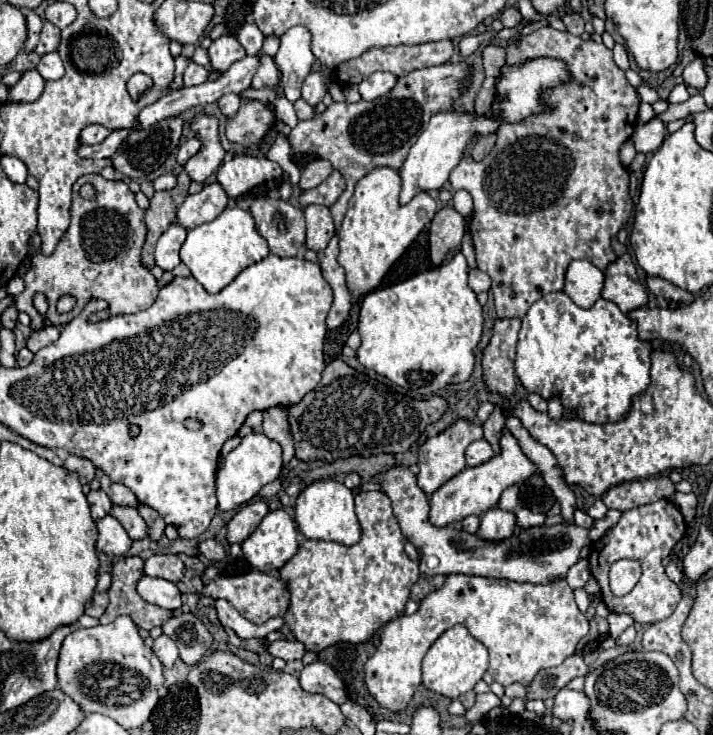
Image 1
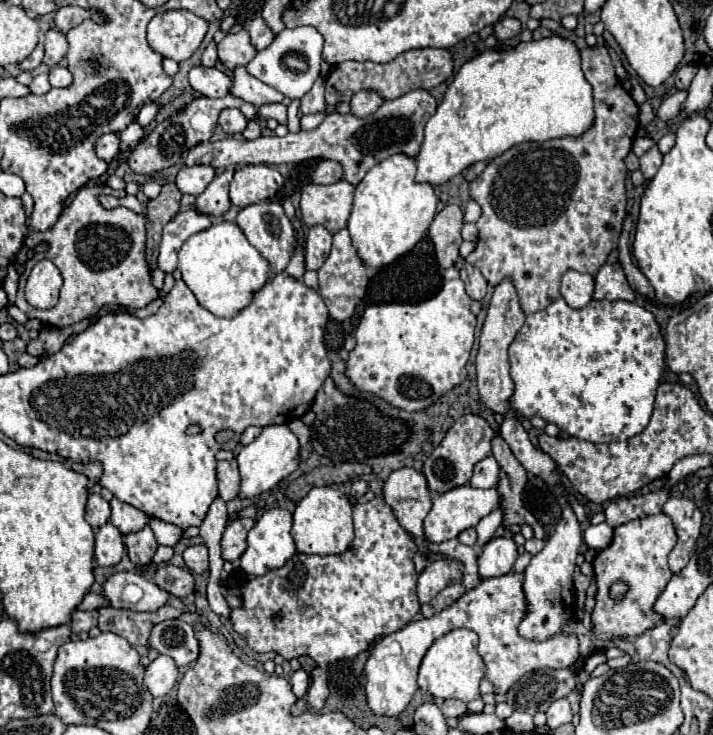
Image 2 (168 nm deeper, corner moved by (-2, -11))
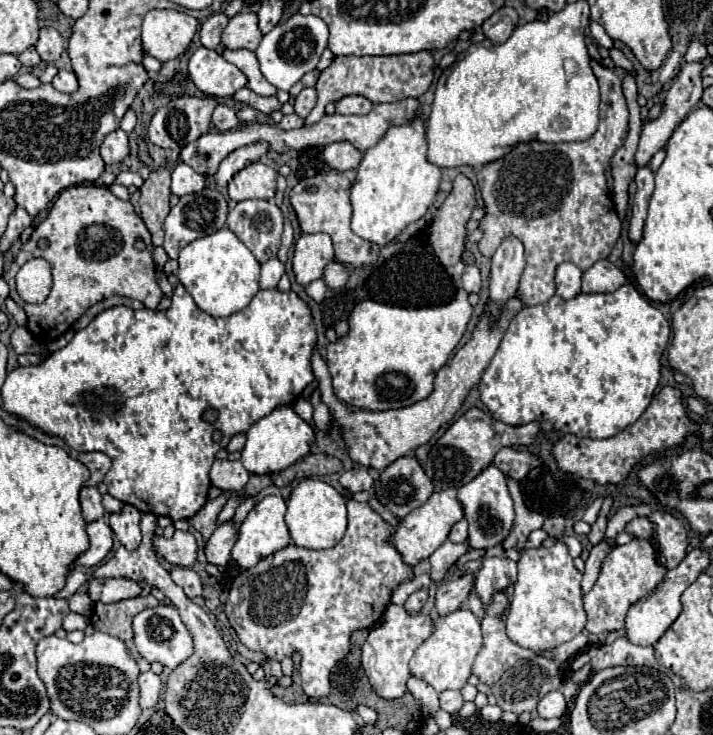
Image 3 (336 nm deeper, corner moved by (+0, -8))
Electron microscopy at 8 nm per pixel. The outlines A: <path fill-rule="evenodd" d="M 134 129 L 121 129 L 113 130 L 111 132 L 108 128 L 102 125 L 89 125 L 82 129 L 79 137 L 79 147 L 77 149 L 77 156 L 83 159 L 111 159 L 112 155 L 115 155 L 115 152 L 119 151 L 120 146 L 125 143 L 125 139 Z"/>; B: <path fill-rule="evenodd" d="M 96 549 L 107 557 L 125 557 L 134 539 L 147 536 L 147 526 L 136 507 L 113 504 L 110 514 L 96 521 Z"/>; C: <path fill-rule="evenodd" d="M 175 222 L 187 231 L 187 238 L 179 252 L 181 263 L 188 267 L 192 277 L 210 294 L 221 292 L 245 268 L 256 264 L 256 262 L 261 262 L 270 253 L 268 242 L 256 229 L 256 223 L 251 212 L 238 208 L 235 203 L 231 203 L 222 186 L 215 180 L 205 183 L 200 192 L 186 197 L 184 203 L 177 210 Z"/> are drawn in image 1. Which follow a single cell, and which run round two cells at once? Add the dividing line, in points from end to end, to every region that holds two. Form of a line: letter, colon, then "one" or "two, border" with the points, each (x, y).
A: two, border (111, 132), (98, 143), (79, 145)
B: two, border (109, 514), (122, 527), (133, 539)
C: two, border (230, 202), (216, 217), (200, 223), (187, 231)

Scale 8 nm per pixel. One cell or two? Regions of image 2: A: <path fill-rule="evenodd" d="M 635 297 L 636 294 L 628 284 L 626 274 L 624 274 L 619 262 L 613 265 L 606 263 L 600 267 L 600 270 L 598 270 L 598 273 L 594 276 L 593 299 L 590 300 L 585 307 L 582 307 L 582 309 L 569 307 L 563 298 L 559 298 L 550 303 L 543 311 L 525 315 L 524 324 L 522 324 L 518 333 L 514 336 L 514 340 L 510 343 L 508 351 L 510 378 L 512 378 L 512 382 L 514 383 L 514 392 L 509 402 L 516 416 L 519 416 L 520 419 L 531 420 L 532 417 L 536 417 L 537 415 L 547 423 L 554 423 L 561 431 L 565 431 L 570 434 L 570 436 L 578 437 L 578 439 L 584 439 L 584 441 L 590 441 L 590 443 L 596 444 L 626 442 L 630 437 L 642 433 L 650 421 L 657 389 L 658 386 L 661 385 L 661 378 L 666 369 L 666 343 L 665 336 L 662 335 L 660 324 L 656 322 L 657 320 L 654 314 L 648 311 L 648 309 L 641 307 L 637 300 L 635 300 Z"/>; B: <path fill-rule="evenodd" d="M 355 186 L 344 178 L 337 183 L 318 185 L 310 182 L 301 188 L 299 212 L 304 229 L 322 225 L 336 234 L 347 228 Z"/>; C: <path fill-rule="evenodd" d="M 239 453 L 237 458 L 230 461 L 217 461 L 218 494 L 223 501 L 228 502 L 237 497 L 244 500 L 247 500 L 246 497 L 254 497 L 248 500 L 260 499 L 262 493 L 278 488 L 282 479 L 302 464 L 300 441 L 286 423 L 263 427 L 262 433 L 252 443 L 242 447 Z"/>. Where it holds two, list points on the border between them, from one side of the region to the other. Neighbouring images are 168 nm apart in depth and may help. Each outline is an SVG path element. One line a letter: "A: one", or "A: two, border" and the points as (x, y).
A: two, border (593, 299), (614, 300), (634, 300)
B: one
C: two, border (237, 458), (236, 464), (240, 477), (239, 497)

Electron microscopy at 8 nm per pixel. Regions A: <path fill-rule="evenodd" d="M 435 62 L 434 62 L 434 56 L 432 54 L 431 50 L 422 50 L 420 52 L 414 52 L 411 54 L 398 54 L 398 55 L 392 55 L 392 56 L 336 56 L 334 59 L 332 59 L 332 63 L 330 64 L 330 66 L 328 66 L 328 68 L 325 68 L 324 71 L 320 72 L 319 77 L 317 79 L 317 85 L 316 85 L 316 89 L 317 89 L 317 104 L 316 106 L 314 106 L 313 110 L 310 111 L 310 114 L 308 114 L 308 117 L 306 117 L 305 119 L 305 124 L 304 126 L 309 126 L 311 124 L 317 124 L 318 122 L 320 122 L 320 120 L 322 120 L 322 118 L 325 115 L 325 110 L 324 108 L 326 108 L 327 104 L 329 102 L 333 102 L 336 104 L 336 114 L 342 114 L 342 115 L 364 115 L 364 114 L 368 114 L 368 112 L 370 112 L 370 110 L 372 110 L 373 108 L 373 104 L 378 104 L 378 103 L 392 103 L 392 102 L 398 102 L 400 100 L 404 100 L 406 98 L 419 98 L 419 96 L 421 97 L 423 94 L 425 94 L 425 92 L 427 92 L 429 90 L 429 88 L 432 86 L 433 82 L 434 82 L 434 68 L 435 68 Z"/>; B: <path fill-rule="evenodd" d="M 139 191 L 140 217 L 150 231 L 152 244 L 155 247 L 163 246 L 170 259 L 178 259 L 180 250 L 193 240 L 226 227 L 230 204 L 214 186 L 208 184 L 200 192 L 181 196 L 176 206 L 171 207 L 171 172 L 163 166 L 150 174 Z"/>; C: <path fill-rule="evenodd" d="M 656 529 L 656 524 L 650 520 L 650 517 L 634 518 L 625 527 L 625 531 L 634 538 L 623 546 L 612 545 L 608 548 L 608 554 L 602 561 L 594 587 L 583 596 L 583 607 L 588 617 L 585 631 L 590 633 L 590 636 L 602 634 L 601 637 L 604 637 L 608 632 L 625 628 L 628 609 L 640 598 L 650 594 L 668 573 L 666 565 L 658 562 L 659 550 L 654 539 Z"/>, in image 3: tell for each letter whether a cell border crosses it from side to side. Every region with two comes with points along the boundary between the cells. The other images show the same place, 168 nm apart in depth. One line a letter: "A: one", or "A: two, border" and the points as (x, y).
A: two, border (334, 102), (344, 95), (359, 94), (367, 97), (373, 103)
B: two, border (171, 207), (163, 220), (163, 245)
C: one

